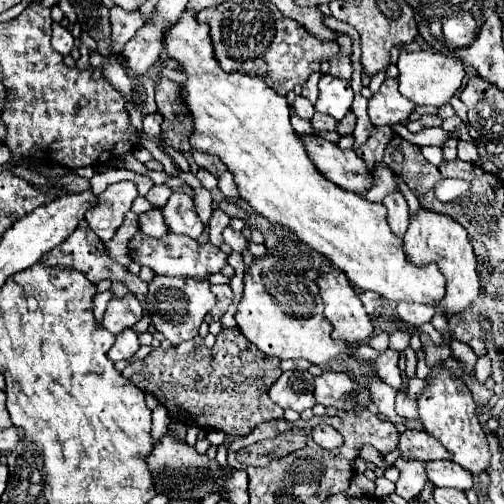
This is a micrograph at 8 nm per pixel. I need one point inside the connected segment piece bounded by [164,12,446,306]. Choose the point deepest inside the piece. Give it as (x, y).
(238, 118)

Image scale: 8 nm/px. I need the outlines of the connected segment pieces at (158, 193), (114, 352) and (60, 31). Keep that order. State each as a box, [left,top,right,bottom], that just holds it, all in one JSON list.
[[146,184,172,208],[108,330,140,362],[52,24,74,56]]

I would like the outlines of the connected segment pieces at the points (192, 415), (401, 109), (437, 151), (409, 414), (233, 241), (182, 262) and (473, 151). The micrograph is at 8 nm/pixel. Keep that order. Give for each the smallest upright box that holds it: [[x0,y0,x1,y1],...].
[[122,328,284,438],[368,78,416,126],[422,146,442,164],[396,392,418,420],[224,226,248,252],[128,232,226,278],[457,141,478,163]]

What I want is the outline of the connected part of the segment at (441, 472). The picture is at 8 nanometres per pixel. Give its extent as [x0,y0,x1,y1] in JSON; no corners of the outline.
[424,460,472,490]

